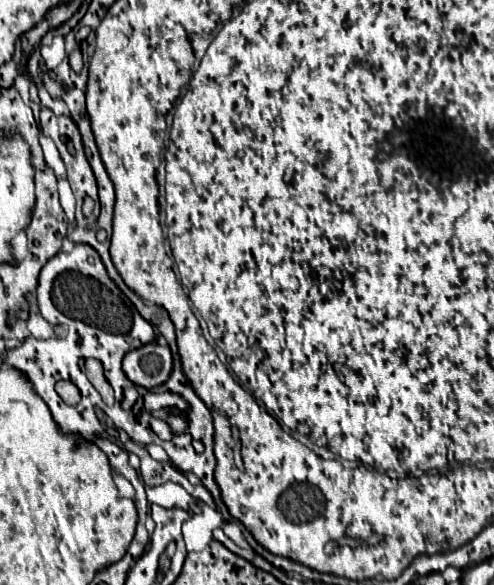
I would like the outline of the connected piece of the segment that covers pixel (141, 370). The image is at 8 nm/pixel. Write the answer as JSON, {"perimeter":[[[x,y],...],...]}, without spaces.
{"perimeter":[[[146,343],[138,349],[126,353],[122,361],[122,369],[126,377],[140,387],[152,389],[166,383],[172,371],[172,355],[168,345]]]}

